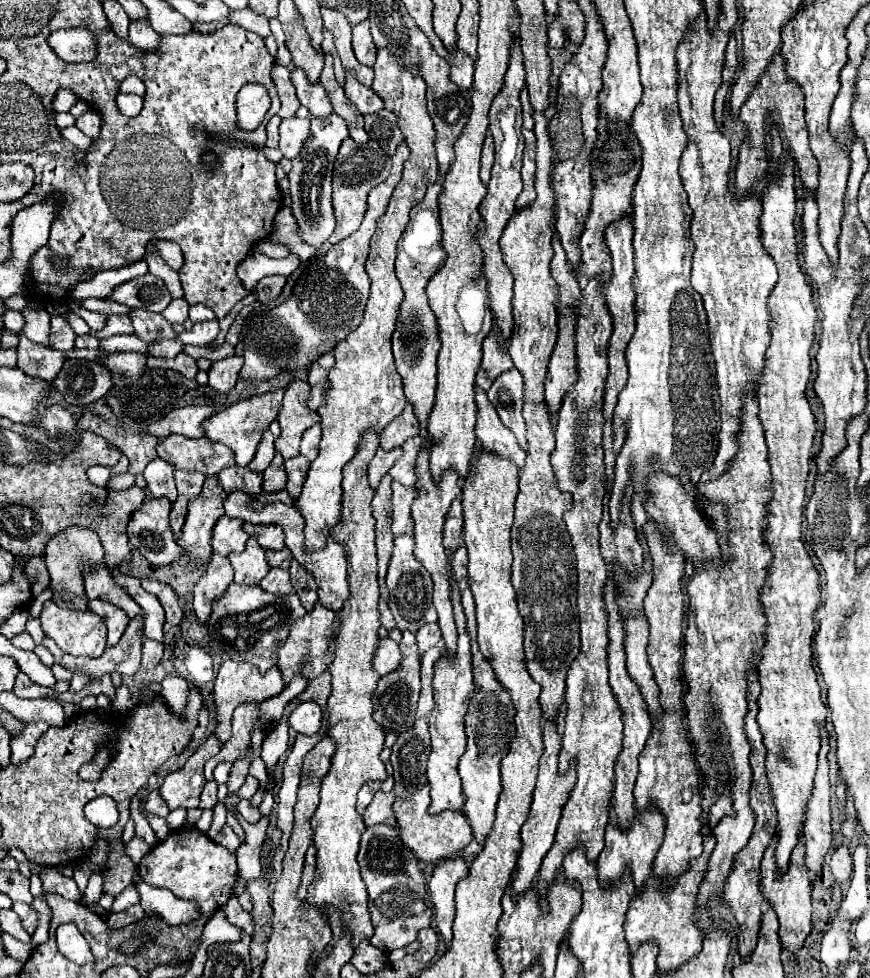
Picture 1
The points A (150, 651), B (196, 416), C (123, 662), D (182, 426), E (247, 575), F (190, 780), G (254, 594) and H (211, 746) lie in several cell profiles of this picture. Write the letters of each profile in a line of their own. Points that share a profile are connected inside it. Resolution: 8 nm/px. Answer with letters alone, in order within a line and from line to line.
A
B D
C
E
F H
G

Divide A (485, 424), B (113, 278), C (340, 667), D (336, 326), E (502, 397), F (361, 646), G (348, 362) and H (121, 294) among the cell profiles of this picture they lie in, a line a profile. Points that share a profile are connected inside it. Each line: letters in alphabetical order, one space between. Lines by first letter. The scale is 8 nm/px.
A
B
C F
D
E
G
H

